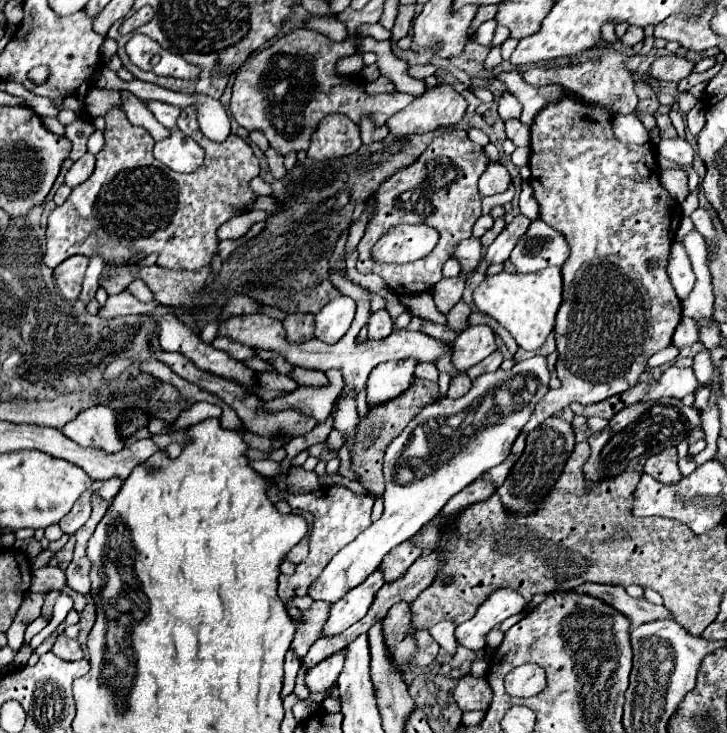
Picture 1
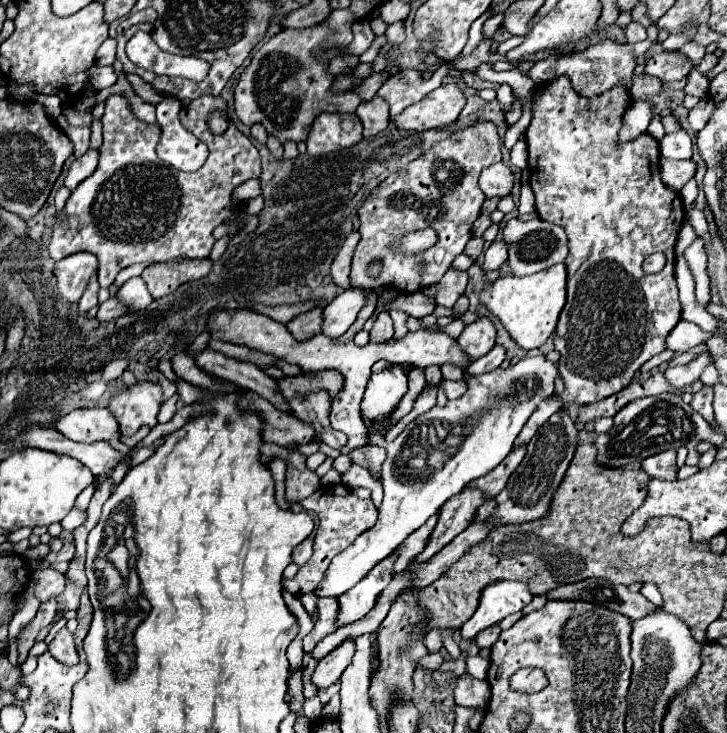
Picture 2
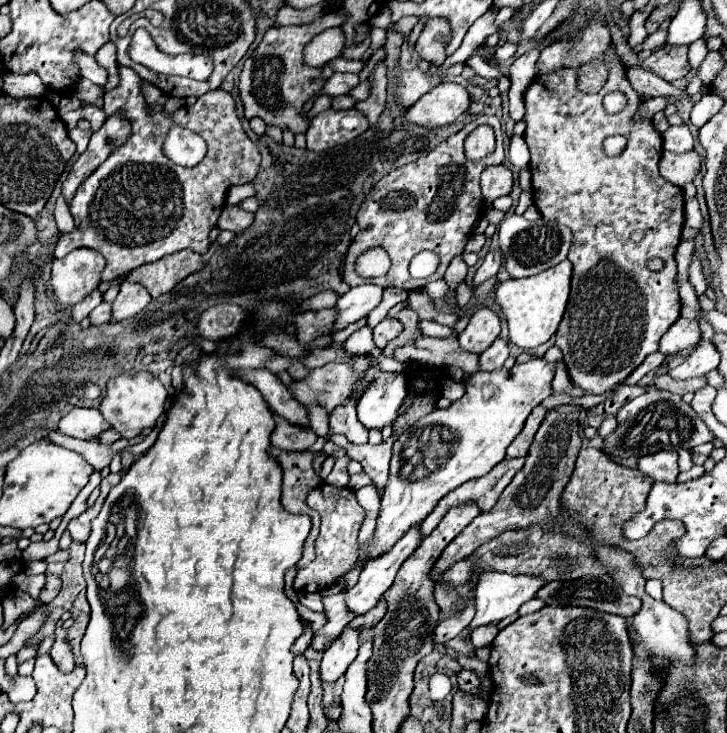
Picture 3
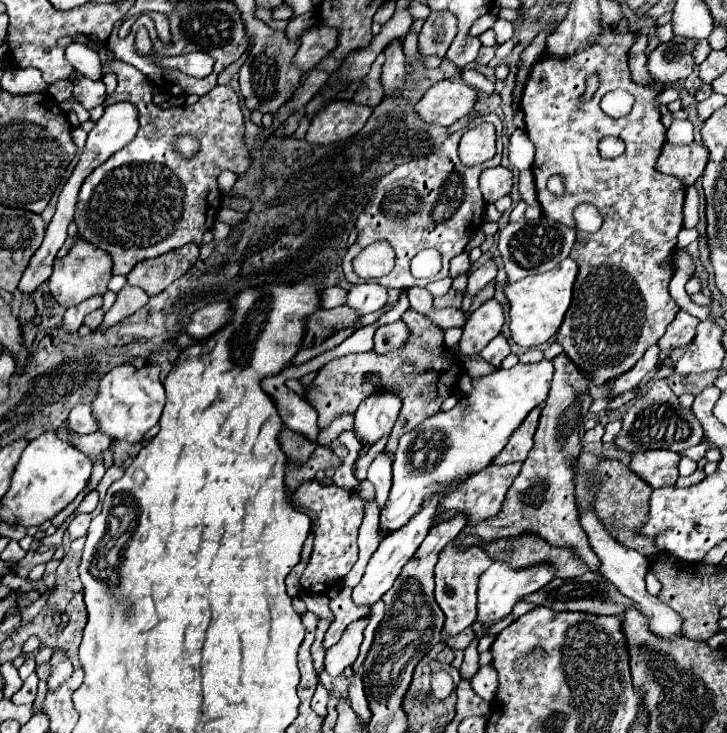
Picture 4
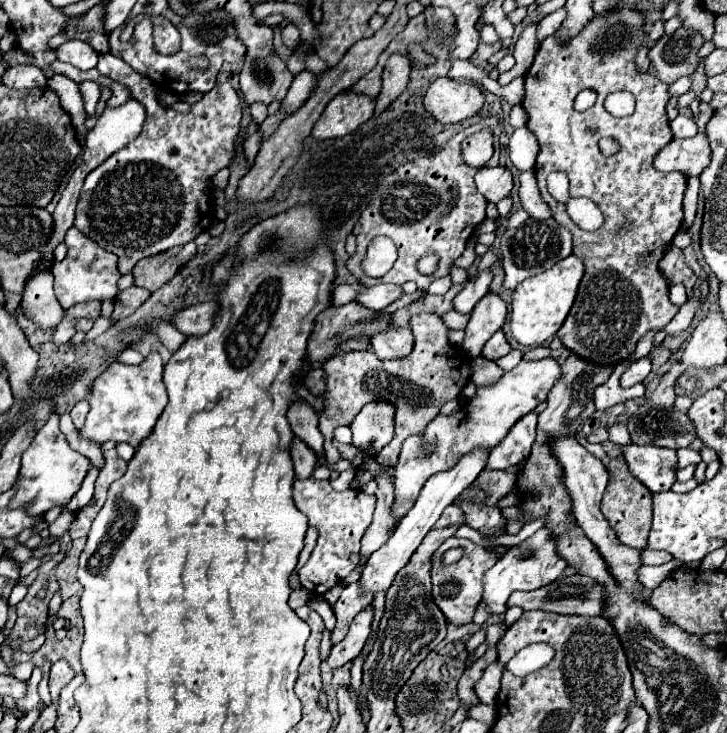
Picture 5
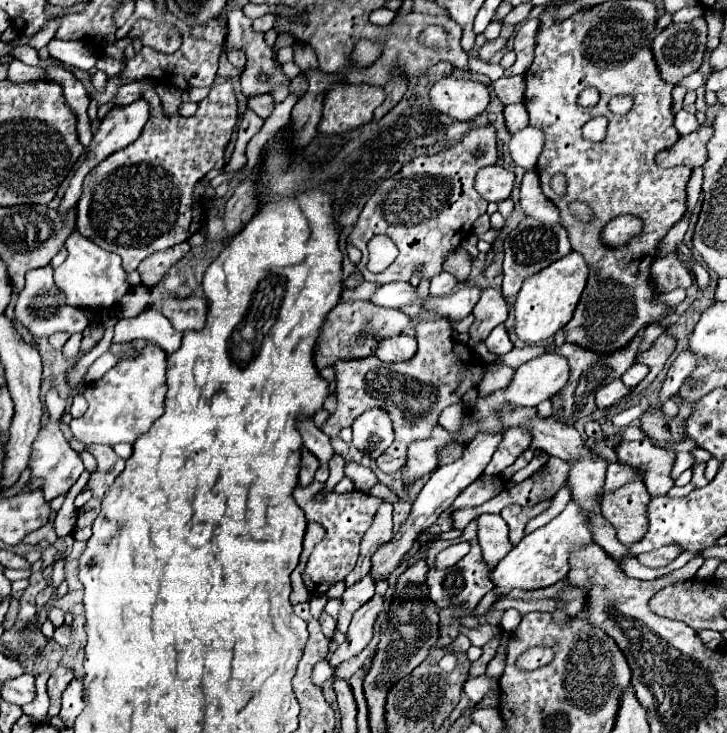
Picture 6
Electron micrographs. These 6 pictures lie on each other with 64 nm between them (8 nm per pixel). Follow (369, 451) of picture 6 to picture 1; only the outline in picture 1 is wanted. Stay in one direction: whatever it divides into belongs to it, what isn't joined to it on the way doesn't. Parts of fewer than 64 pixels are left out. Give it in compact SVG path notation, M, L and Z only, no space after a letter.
M412 358L378 364L368 378L368 388L366 388L368 408L394 400L404 390L408 390L412 386L414 368L416 368L416 360Z

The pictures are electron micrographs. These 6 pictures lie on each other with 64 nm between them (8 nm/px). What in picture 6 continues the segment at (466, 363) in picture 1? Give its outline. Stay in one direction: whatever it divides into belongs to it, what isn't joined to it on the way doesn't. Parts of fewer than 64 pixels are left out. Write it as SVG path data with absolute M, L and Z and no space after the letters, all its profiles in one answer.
M484 288L472 314L474 314L476 322L470 328L470 340L468 340L470 348L474 348L474 344L478 340L484 340L496 324L502 324L506 320L508 306L506 306L500 290Z

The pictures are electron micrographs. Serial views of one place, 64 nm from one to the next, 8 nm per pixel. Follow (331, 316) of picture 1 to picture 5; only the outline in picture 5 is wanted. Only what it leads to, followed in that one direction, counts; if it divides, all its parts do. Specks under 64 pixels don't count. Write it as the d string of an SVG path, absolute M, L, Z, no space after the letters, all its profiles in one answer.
M378 284L364 288L356 300L372 310L384 310L394 304L400 296L404 296L404 288L400 284Z

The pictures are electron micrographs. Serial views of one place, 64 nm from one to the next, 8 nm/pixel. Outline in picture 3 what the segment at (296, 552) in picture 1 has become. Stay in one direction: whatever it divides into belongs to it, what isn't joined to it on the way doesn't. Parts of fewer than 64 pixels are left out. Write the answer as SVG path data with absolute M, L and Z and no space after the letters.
M272 446L274 456L278 456L282 470L284 470L284 484L282 484L282 506L288 508L292 514L306 514L312 521L312 529L304 542L302 558L297 567L306 567L315 558L314 544L319 534L321 523L320 515L317 511L308 508L305 499L308 490L314 486L320 486L323 481L314 472L314 458L322 452L284 452Z

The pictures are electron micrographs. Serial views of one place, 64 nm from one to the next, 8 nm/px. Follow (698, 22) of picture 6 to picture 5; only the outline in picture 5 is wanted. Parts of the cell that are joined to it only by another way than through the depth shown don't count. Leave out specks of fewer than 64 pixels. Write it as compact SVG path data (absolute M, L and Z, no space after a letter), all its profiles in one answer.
M678 28L674 34L664 34L648 52L650 70L666 84L676 82L680 76L690 76L700 64L698 50L704 38L698 30Z

